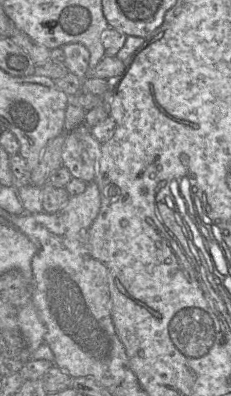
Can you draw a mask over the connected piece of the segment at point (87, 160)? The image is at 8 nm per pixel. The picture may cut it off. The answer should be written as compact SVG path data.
M86 125L66 133L62 151L62 166L71 176L86 183L94 182L101 144Z

